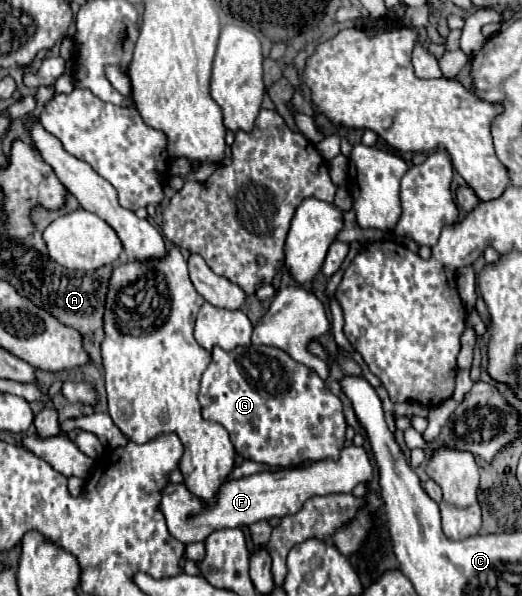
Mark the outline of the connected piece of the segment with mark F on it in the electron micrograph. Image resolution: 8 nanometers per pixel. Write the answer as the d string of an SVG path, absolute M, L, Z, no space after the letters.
M349 445L339 453L339 459L317 461L307 469L287 469L287 471L261 471L237 481L223 483L219 487L215 503L207 505L197 495L193 495L185 485L167 485L163 491L161 509L167 519L169 533L181 543L189 545L195 541L203 541L207 535L219 529L235 529L249 527L251 523L283 517L297 513L303 507L307 497L315 495L331 495L331 493L351 493L357 483L367 483L373 477L373 465L363 447Z

